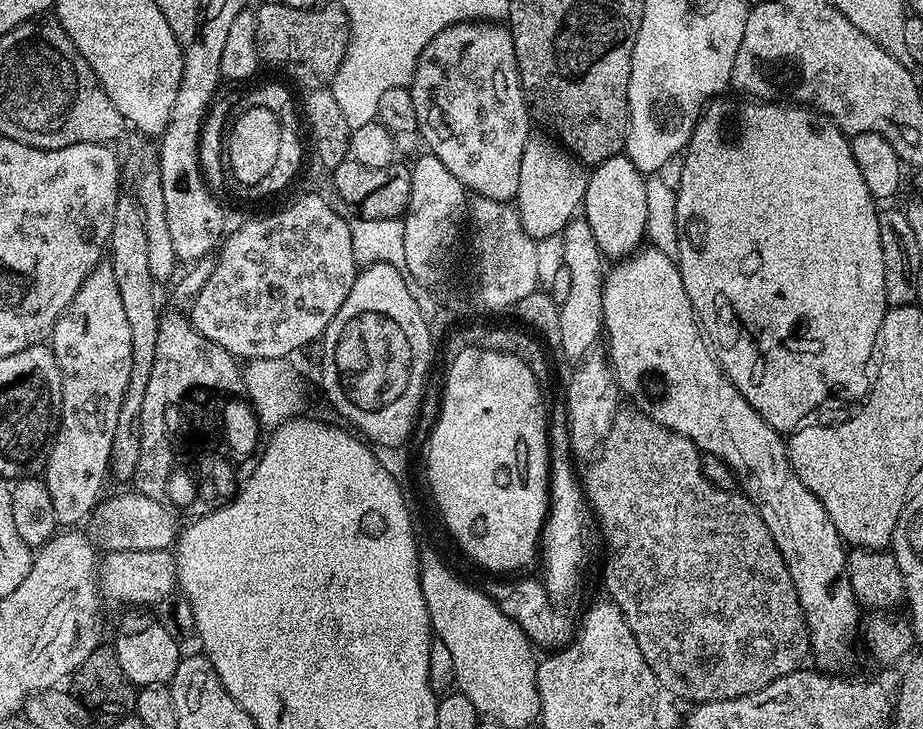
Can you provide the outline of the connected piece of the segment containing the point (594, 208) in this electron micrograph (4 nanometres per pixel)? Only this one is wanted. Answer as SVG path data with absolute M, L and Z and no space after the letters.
M627 155L606 158L606 162L595 165L588 177L588 185L582 205L582 218L594 230L594 242L606 258L627 258L637 251L646 240L646 176L639 172Z

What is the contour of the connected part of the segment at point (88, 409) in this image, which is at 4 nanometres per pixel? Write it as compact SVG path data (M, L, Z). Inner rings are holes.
M110 263L99 264L82 282L78 294L74 294L72 305L60 315L52 328L50 347L62 374L62 406L58 434L52 443L42 479L46 482L46 490L50 490L50 499L54 501L57 525L76 526L79 520L87 521L101 503L100 491L104 488L104 479L110 476L118 410L122 410L122 398L126 394L126 382L130 382L132 369L130 326L126 323L126 309L122 306L122 297L118 294L118 283L115 282Z

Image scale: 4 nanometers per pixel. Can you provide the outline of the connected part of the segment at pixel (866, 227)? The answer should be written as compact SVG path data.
M713 99L705 107L700 121L694 126L692 137L688 139L688 147L682 153L684 165L680 168L680 184L676 188L678 254L675 259L680 266L682 286L686 286L696 319L700 321L720 368L744 395L746 402L766 418L768 425L781 434L788 434L801 427L805 418L832 392L857 396L861 401L867 397L870 365L878 348L884 315L889 309L879 238L878 204L866 186L866 178L862 178L862 170L858 170L858 162L854 162L849 137L823 112L791 102L744 102L748 104L740 105L724 99Z

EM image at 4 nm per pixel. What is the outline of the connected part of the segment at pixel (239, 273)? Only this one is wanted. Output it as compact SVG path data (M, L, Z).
M306 194L296 199L292 204L278 210L268 216L262 216L250 220L238 227L223 239L216 254L216 259L206 285L199 294L191 301L188 319L193 327L204 337L212 342L217 342L231 356L247 362L258 358L278 358L279 360L291 357L290 354L304 347L306 344L323 337L329 322L333 320L334 314L338 312L350 292L350 287L356 281L358 265L354 258L353 236L350 234L348 220L341 217L320 195Z

